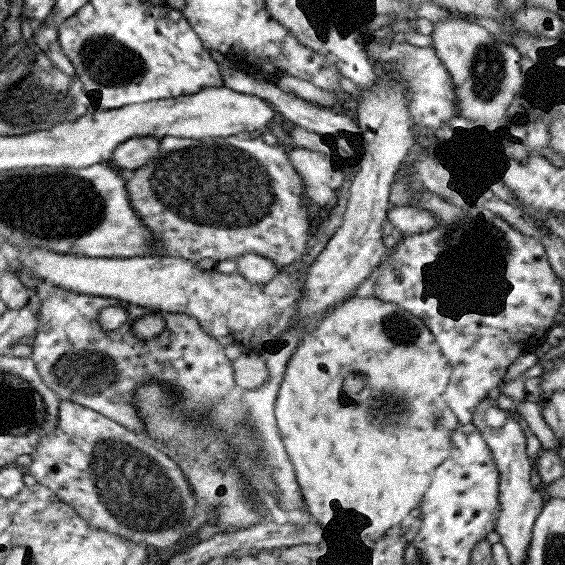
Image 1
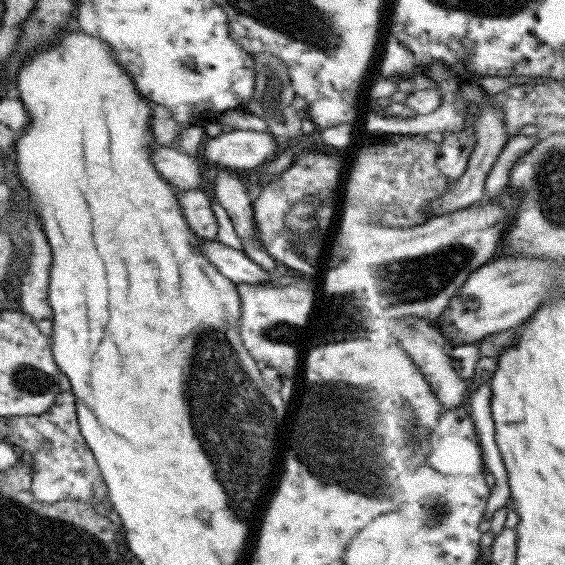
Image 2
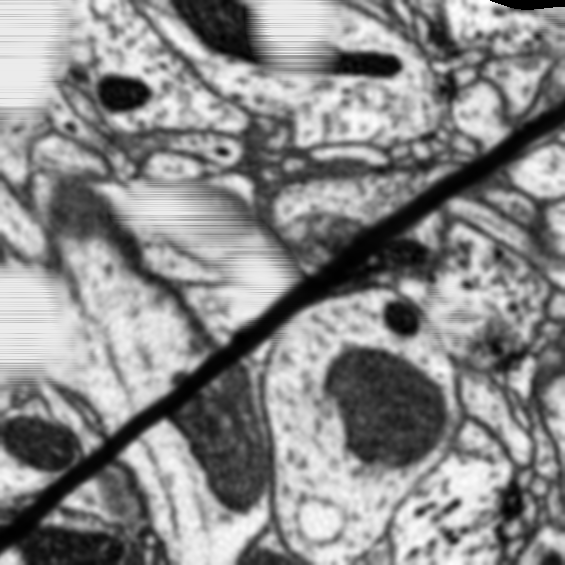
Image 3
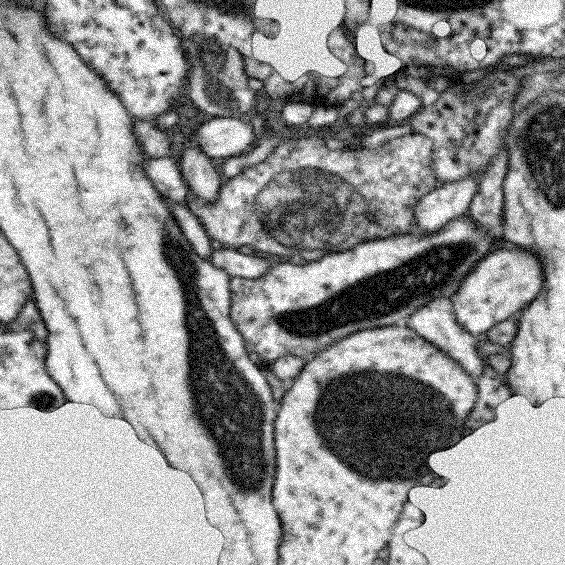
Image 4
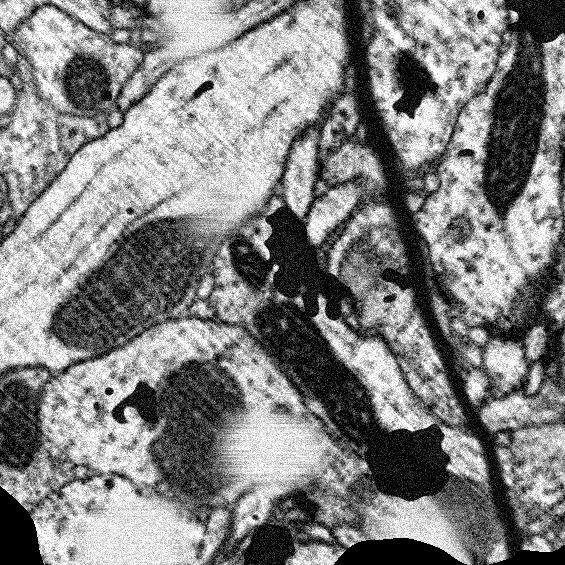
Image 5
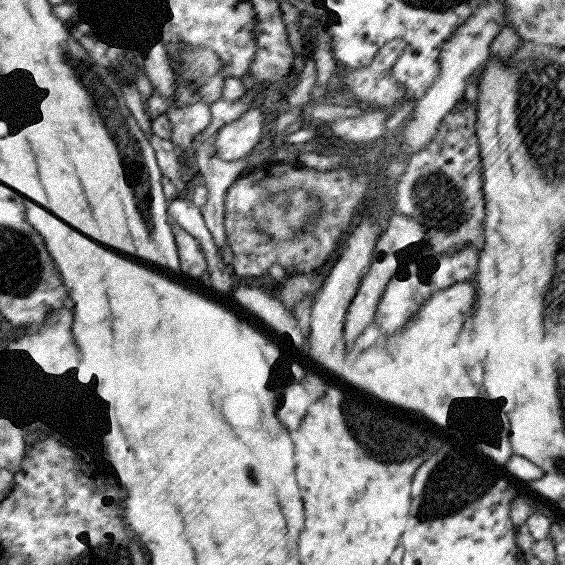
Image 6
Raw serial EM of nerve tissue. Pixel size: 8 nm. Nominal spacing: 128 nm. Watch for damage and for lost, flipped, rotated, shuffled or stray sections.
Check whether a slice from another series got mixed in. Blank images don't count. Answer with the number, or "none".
none

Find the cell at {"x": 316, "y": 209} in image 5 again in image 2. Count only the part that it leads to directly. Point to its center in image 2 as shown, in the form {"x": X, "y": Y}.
{"x": 230, "y": 189}

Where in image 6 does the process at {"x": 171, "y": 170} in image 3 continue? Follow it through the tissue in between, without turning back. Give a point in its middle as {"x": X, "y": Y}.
{"x": 238, "y": 140}

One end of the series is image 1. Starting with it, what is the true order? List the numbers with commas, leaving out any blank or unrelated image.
1, 3, 5, 2, 4, 6

